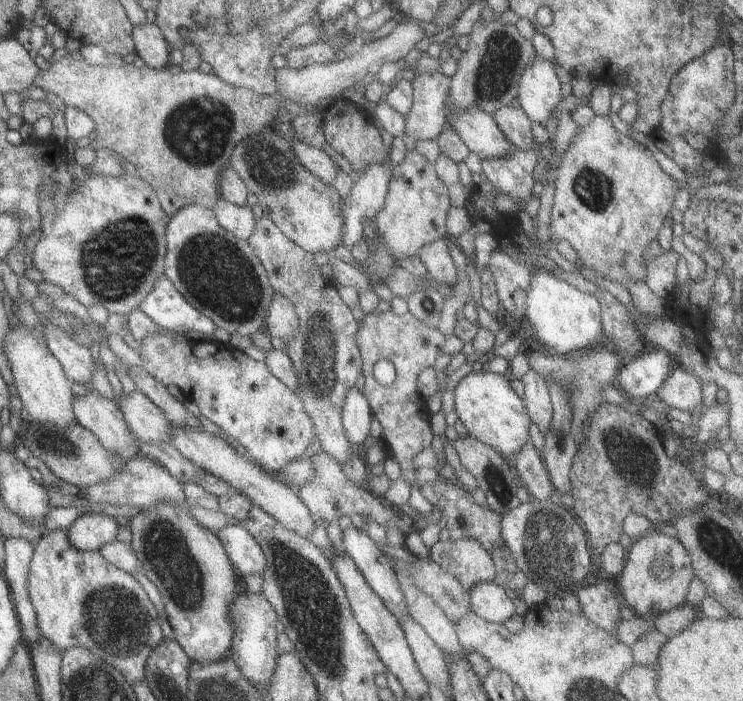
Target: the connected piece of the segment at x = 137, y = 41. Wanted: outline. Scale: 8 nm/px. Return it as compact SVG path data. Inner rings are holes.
M155 24L135 26L131 32L131 40L135 46L135 56L139 56L149 70L169 68L169 54L171 48L163 40L161 30Z

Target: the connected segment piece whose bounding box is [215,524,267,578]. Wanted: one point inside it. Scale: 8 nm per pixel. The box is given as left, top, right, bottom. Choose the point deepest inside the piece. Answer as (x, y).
(244, 555)

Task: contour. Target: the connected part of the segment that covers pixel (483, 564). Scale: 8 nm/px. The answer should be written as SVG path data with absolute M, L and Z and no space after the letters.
M471 540L431 544L429 560L449 572L463 590L473 590L481 582L497 580L491 556Z

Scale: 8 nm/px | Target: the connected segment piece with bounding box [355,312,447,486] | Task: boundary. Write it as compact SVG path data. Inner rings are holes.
M373 312L367 314L357 328L355 344L359 348L361 356L361 368L363 368L363 396L369 404L371 416L381 426L381 442L385 444L387 452L391 452L393 460L401 466L401 478L407 478L407 486L413 480L413 464L411 458L417 456L421 450L429 448L433 444L433 430L429 422L429 412L425 408L425 400L417 392L417 374L423 368L431 368L439 356L441 348L445 344L445 334L435 330L433 326L427 326L425 322L417 320L409 312L403 316L395 316L393 312ZM377 360L389 360L395 368L395 380L389 386L379 386L371 378L371 366Z

